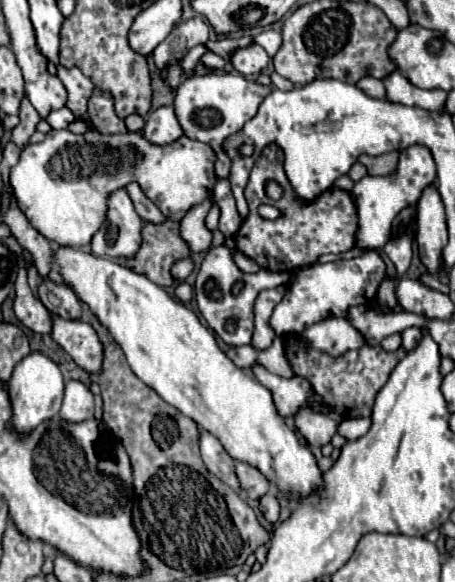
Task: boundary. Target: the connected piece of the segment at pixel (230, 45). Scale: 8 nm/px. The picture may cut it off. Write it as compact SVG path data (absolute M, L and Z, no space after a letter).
M220 37L220 39L212 39L206 43L206 47L216 53L216 55L222 55L222 57L230 57L230 53L234 49L240 49L240 47L248 47L252 45L252 37L240 37L240 39L230 39L230 37Z

